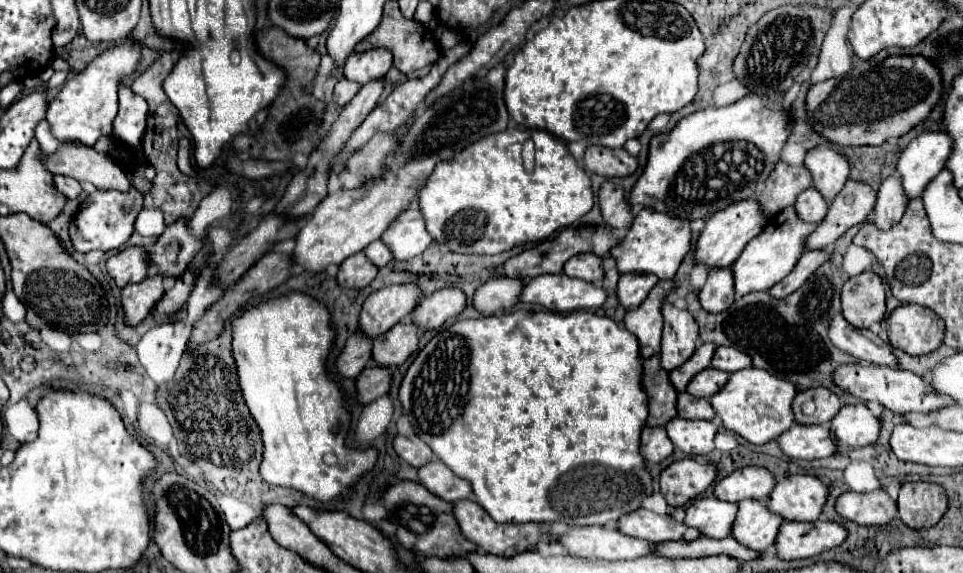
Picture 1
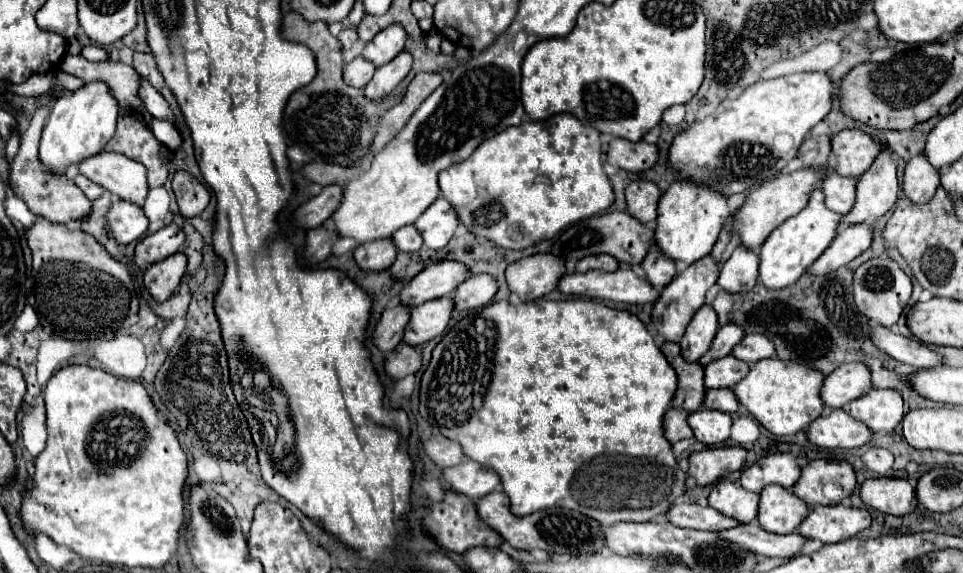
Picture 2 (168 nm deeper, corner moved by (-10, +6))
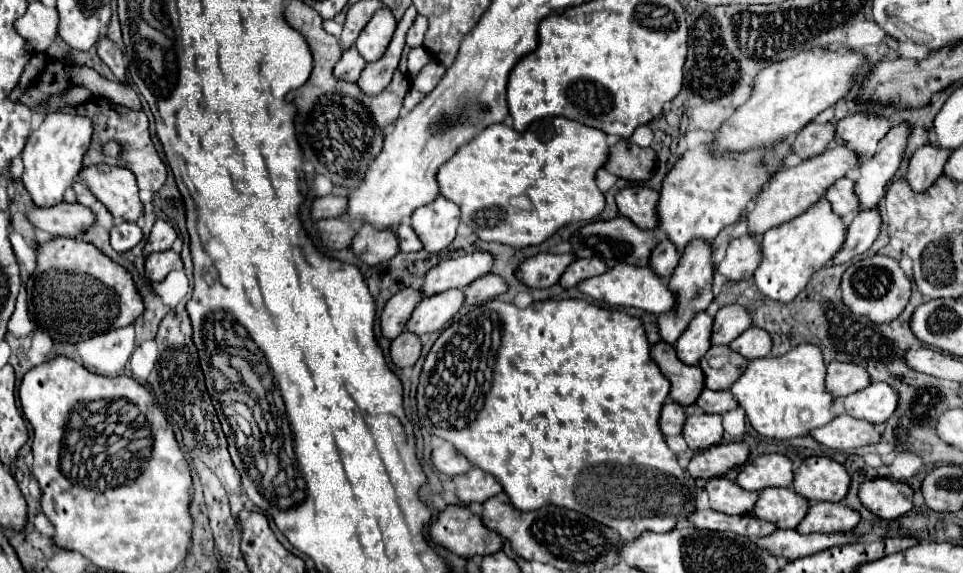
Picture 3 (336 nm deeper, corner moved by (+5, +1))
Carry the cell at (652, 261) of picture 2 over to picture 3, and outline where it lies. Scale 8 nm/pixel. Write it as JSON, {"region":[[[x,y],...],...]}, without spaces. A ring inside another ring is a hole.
{"region":[[[660,241],[652,253],[650,253],[650,263],[648,267],[660,277],[660,279],[668,279],[674,271],[674,267],[678,265],[680,253],[676,253],[676,249],[672,249],[670,241]]]}

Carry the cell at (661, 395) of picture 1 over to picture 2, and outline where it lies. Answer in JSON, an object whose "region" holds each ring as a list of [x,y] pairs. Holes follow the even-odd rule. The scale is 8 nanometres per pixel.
{"region":[[[665,342],[661,346],[661,352],[665,354],[667,362],[673,366],[673,370],[677,372],[677,378],[679,378],[673,406],[685,408],[687,412],[697,412],[703,406],[703,394],[705,394],[703,372],[705,372],[705,368],[699,362],[683,360],[677,342]]]}

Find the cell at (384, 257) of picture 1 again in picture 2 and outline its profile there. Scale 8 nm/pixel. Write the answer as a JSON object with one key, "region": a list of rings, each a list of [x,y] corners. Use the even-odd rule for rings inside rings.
{"region":[[[415,226],[399,228],[399,232],[395,232],[395,236],[391,236],[391,240],[397,244],[399,252],[415,252],[423,246],[423,238]]]}

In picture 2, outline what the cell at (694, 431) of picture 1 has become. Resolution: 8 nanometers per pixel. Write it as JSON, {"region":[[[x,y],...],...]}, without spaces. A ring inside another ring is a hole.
{"region":[[[697,410],[689,416],[689,426],[695,434],[695,438],[707,446],[723,444],[729,438],[731,430],[731,416],[719,410]]]}

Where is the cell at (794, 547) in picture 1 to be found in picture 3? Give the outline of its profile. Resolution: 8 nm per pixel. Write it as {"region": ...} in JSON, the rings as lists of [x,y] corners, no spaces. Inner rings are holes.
{"region":[[[810,503],[810,509],[802,523],[796,527],[798,533],[846,533],[852,531],[860,521],[860,515],[842,503]]]}

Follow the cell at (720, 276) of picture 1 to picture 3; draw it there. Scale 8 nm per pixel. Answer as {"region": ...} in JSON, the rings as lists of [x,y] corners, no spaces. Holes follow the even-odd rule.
{"region":[[[750,235],[738,237],[728,245],[726,257],[718,265],[718,273],[724,275],[728,281],[752,279],[752,273],[756,271],[760,257],[762,257],[760,245],[754,237],[750,237]]]}

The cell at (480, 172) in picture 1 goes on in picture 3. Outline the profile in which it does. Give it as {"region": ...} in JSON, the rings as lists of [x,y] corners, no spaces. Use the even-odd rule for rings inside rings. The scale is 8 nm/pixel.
{"region":[[[544,117],[534,121],[524,133],[506,123],[484,129],[480,137],[460,147],[456,157],[444,165],[438,175],[440,195],[460,207],[460,221],[468,225],[482,241],[502,243],[514,249],[540,245],[558,229],[578,221],[592,221],[604,209],[604,193],[596,187],[594,175],[608,159],[606,135],[566,117]]]}

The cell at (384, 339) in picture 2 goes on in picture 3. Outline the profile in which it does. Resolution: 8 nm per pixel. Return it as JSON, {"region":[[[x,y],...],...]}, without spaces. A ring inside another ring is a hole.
{"region":[[[412,287],[402,289],[390,297],[390,301],[386,303],[386,307],[382,311],[382,321],[380,321],[382,335],[388,341],[396,339],[404,331],[406,321],[412,315],[412,311],[420,299],[422,299],[422,293],[418,289],[412,289]]]}

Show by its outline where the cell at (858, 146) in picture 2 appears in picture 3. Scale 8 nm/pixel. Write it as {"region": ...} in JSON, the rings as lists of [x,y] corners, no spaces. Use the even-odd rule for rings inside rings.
{"region":[[[850,115],[838,121],[834,143],[844,145],[858,159],[864,159],[866,155],[874,155],[878,141],[890,131],[890,123],[884,117],[876,115]]]}

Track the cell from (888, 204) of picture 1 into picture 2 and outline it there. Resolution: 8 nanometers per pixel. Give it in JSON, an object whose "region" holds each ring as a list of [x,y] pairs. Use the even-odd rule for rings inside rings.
{"region":[[[919,154],[909,160],[905,168],[903,190],[915,204],[927,204],[935,190],[939,188],[939,170],[931,166],[925,154]]]}

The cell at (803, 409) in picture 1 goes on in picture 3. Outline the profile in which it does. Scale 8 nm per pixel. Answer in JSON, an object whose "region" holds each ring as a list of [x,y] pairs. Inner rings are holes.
{"region":[[[830,363],[828,365],[826,389],[828,393],[832,393],[834,399],[848,397],[850,393],[864,389],[868,383],[870,383],[868,373],[854,363]]]}

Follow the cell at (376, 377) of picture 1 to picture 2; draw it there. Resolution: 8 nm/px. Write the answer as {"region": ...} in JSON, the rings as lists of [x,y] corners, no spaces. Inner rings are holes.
{"region":[[[401,342],[395,352],[387,354],[385,358],[385,372],[395,378],[401,380],[407,374],[415,374],[421,368],[421,352],[415,346],[409,346],[405,342]]]}

